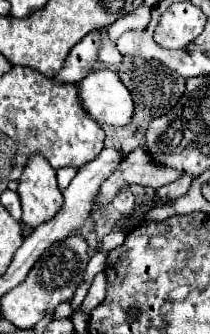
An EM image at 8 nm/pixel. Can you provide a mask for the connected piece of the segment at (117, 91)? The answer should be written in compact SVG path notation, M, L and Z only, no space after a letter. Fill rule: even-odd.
M109 69L91 71L77 83L77 95L83 109L97 123L123 127L133 117L133 99L117 73Z

